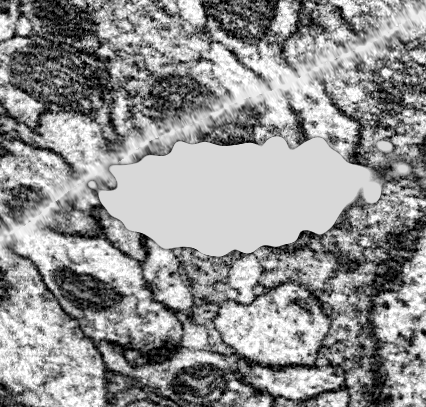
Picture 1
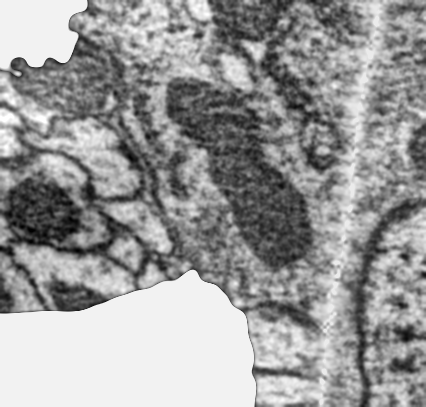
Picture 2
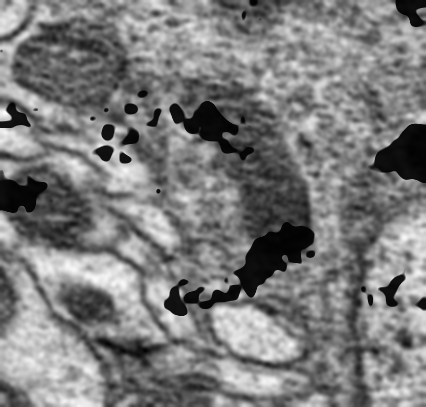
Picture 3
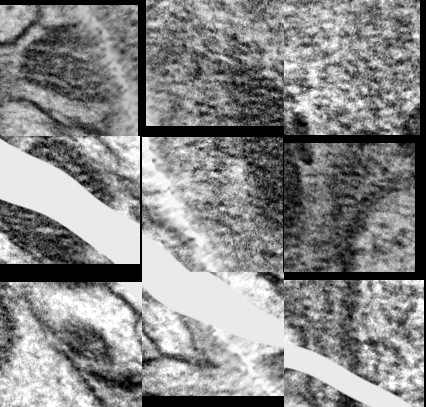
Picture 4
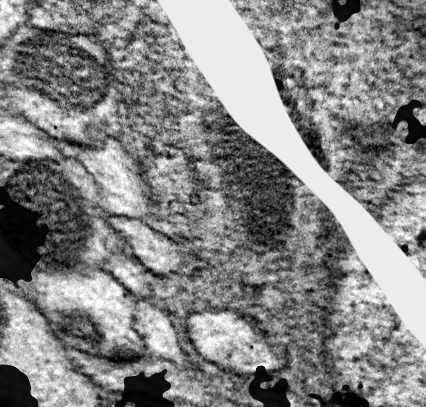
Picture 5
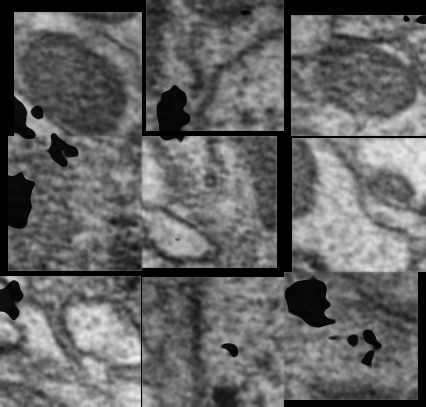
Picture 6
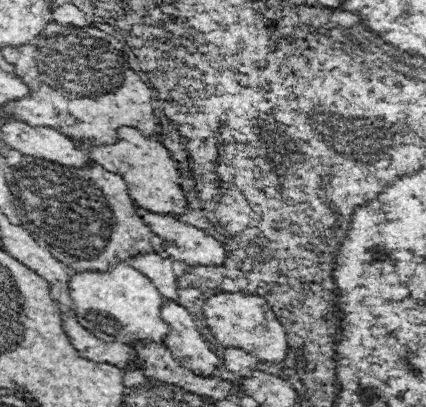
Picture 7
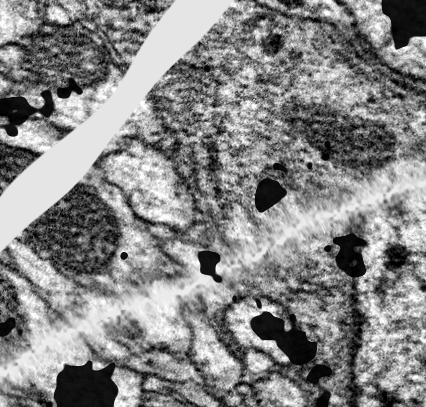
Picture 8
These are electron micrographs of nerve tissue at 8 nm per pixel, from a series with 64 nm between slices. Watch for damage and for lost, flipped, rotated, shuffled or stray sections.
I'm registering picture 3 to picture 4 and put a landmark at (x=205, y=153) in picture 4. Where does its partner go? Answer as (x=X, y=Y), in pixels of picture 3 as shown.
(x=204, y=170)

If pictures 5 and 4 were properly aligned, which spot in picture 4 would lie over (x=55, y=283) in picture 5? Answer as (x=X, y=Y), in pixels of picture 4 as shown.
(x=68, y=302)

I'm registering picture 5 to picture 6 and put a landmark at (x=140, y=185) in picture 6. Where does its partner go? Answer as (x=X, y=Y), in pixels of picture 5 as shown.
(x=301, y=34)

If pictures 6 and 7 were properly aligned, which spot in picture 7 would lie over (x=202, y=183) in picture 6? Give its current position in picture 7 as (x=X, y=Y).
(x=210, y=187)

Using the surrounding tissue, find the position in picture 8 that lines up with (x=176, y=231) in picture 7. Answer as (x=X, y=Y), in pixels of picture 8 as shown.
(x=180, y=246)

